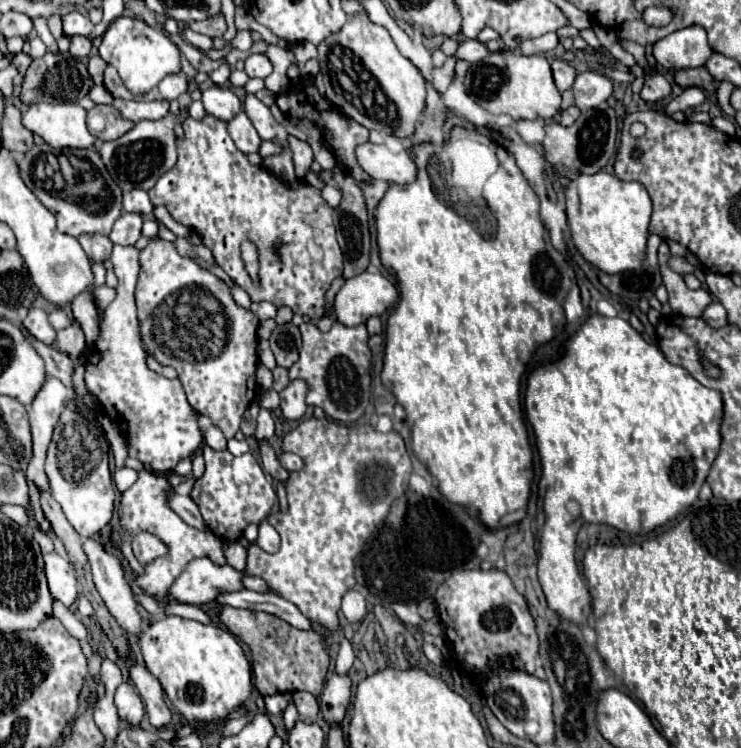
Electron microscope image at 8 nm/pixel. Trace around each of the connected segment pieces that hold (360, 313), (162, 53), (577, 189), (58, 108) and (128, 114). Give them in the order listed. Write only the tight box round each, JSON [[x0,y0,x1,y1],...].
[[334,272,398,326],[100,16,180,96],[566,170,652,274],[22,104,96,148],[114,98,168,122]]

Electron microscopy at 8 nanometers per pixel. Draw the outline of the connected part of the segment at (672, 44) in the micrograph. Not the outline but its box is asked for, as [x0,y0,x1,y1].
[654,26,712,70]

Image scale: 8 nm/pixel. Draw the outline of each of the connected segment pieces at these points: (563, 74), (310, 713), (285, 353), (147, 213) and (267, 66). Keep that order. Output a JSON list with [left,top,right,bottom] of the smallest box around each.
[[552,58,576,92],[294,692,318,724],[270,324,300,368],[124,188,154,218],[246,54,272,78]]

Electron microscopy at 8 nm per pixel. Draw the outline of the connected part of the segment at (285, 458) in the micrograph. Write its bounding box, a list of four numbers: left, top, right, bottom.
[280,452,304,472]

